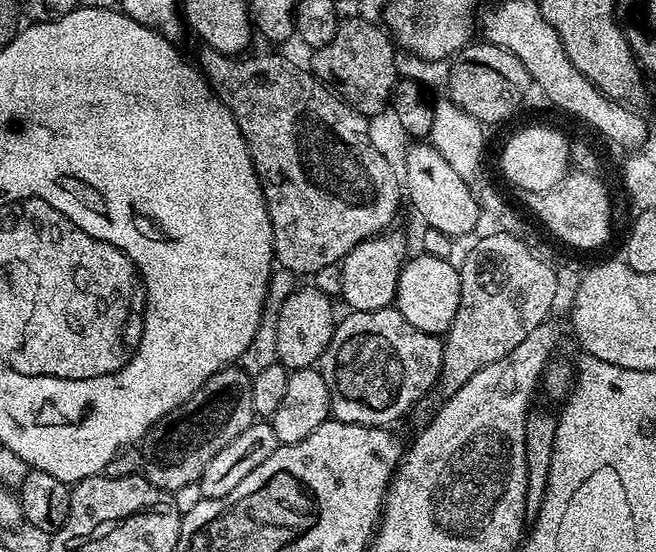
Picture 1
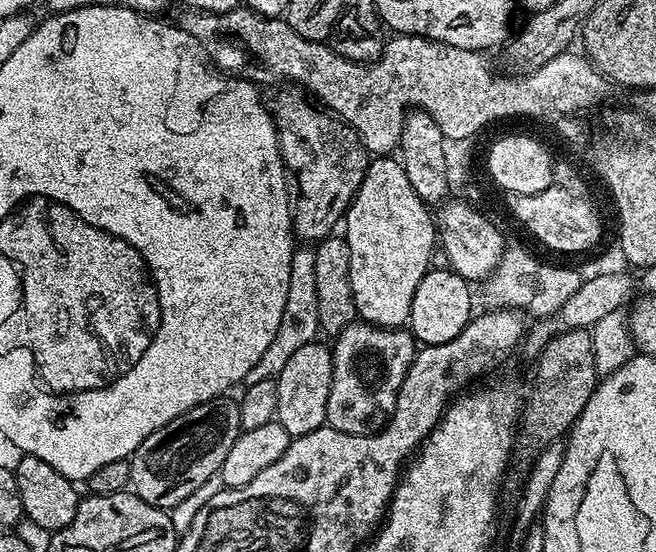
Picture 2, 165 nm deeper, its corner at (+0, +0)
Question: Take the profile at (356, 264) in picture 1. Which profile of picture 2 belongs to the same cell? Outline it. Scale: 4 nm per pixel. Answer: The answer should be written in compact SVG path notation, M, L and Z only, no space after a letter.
M388 154L369 159L362 186L358 186L356 196L342 220L342 235L350 246L350 286L354 306L357 317L363 323L377 324L379 328L404 328L408 324L414 290L418 290L418 282L422 282L429 272L432 252L438 246L438 224L433 213L431 216L428 212L431 212L429 205L414 194L414 186L410 186L410 178L406 178L406 170L399 159Z

